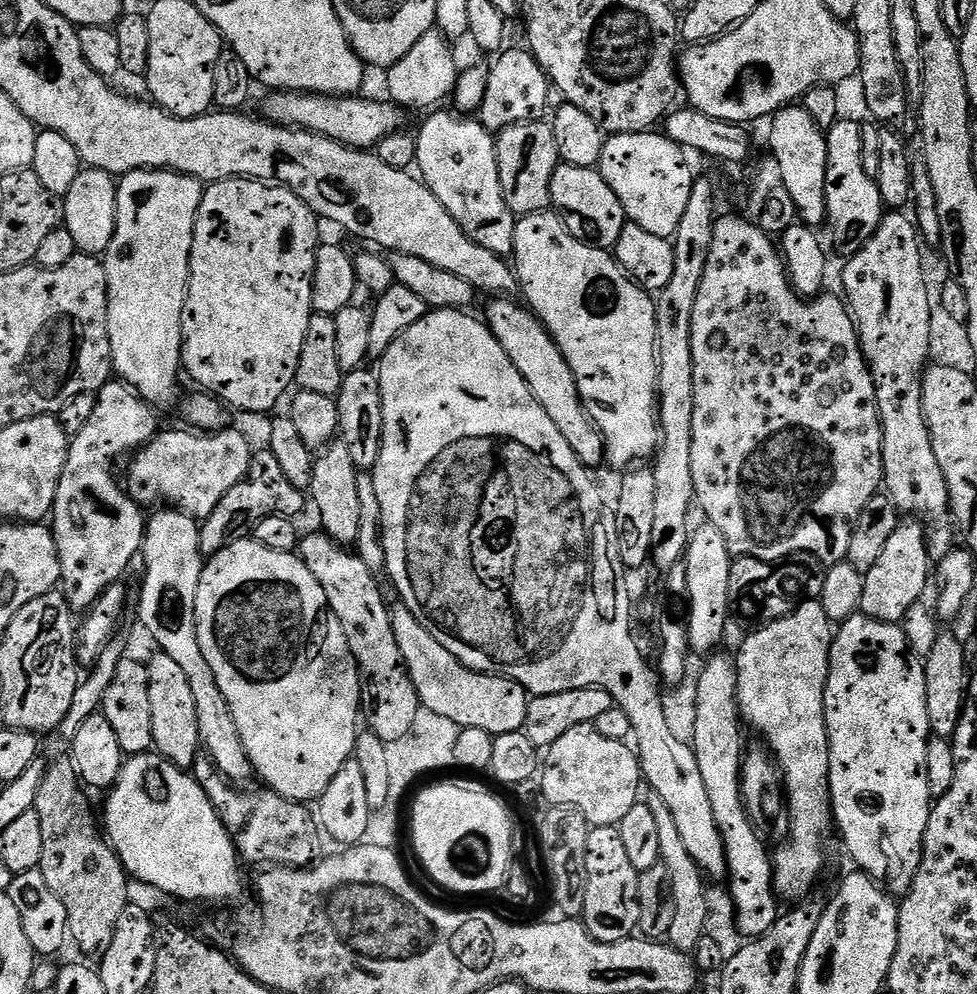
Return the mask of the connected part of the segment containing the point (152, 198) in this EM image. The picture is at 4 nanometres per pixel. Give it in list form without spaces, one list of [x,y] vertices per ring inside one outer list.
[[[158,168],[125,172],[116,185],[116,233],[102,259],[108,283],[108,333],[112,367],[146,403],[163,410],[180,396],[176,379],[182,376],[184,303],[188,297],[188,271],[192,235],[205,185],[192,176]]]

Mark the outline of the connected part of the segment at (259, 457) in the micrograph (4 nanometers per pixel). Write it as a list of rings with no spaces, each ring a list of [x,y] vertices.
[[[269,450],[257,451],[252,458],[252,464],[245,474],[244,480],[234,486],[214,506],[214,514],[206,518],[200,524],[200,549],[206,558],[217,556],[225,546],[234,540],[239,540],[245,534],[251,533],[256,524],[262,522],[267,516],[287,516],[298,517],[300,511],[306,504],[306,496],[303,491],[296,489],[290,484],[286,475],[282,474],[282,469],[278,466],[278,459]]]

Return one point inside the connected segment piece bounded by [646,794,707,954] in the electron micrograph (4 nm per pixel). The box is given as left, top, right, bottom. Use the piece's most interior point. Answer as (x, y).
(689, 894)

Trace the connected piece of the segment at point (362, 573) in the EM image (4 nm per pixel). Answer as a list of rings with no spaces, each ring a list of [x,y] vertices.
[[[315,530],[308,537],[299,541],[298,555],[304,565],[318,578],[318,586],[326,590],[328,608],[342,622],[342,634],[346,634],[346,642],[350,646],[350,654],[354,654],[356,665],[360,671],[360,707],[363,719],[368,719],[367,731],[384,740],[385,744],[398,742],[410,731],[414,718],[420,710],[418,690],[414,690],[414,682],[404,665],[402,650],[398,650],[398,638],[394,638],[394,626],[389,601],[384,601],[380,588],[376,585],[377,573],[362,562],[355,551],[349,550],[343,544],[335,544],[323,530]]]

